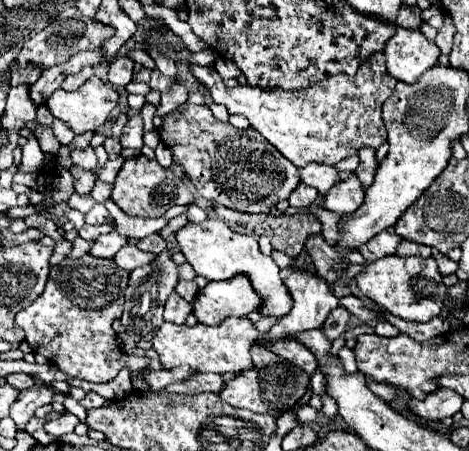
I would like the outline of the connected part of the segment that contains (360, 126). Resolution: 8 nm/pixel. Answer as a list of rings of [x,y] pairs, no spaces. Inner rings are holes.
[[[151,19],[149,23],[171,47],[171,51],[181,55],[179,61],[185,63],[189,73],[207,89],[213,103],[225,105],[229,115],[243,115],[249,125],[259,131],[281,155],[293,161],[295,167],[303,167],[309,161],[335,165],[337,161],[355,155],[361,147],[379,149],[379,145],[387,139],[387,131],[381,119],[381,103],[393,93],[397,79],[387,73],[385,55],[381,51],[369,55],[359,65],[355,75],[333,75],[315,87],[307,87],[305,91],[261,91],[249,85],[237,85],[231,89],[221,81],[213,67],[193,63],[193,53],[165,23],[157,19]]]

